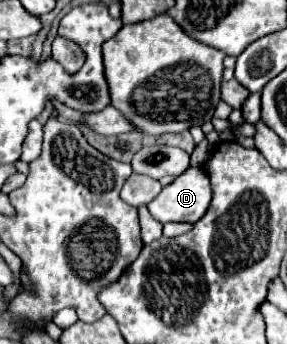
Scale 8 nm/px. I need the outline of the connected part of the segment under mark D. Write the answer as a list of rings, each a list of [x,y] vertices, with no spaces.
[[[187,168],[169,186],[165,186],[149,204],[149,212],[161,224],[197,222],[211,202],[209,176],[203,168]]]

